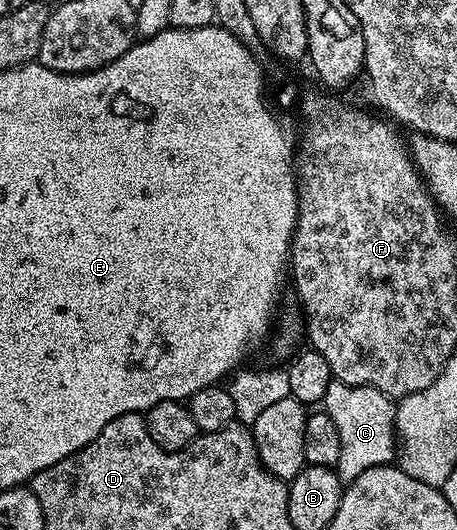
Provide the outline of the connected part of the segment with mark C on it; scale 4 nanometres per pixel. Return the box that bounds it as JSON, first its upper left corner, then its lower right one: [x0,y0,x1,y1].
[323,379,396,483]

